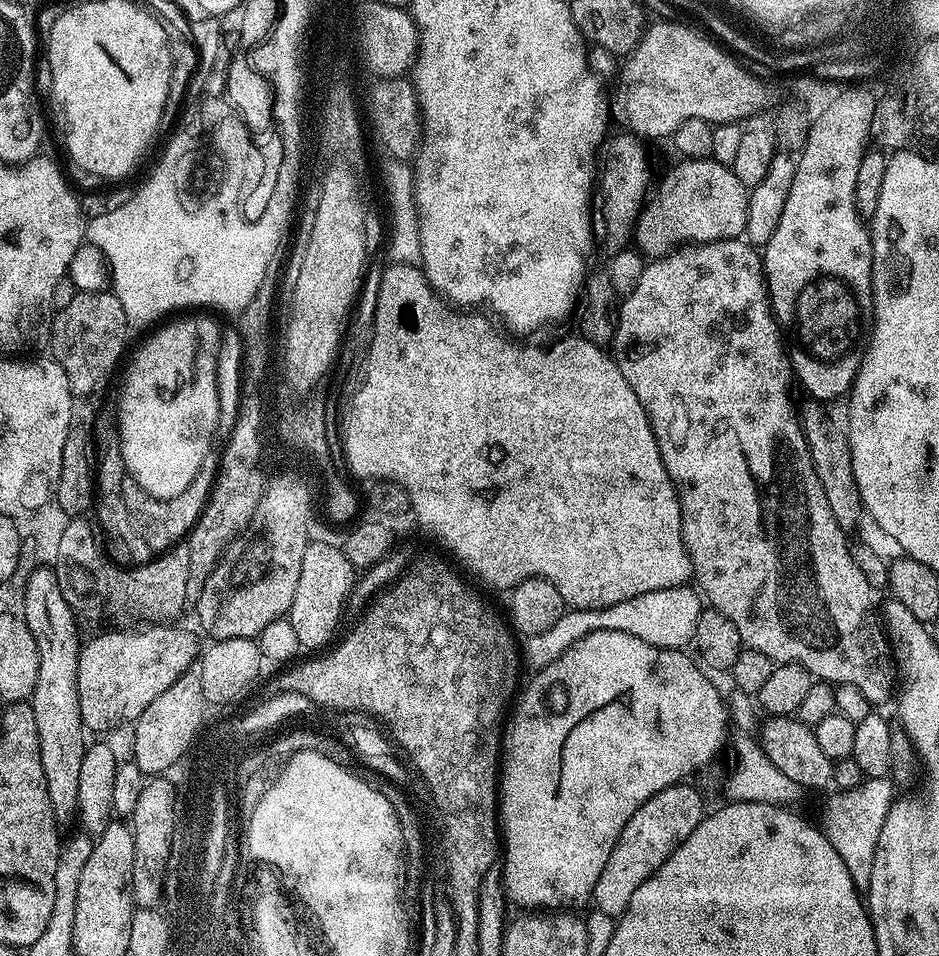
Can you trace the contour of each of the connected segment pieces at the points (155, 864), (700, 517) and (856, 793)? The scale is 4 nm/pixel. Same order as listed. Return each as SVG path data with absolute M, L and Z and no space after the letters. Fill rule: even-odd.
M152 778L144 785L138 796L130 819L134 838L134 878L132 879L132 902L142 902L142 908L159 909L156 900L160 894L160 876L164 876L164 856L168 856L168 832L172 832L172 788L169 779Z
M744 238L708 240L705 244L689 242L683 246L677 246L673 248L671 252L653 259L651 262L645 263L642 282L638 282L638 286L634 288L629 296L623 297L622 303L619 305L618 315L616 317L614 349L615 348L614 359L617 366L622 370L622 378L626 378L626 382L630 382L630 390L634 390L634 394L638 394L638 402L642 402L642 406L646 410L648 421L654 430L654 438L658 442L658 450L662 454L662 462L666 466L666 470L670 474L673 484L676 485L676 493L680 495L682 542L686 546L686 554L692 563L695 587L702 593L703 599L707 601L711 607L718 609L722 614L726 614L726 618L730 618L730 622L734 622L734 626L742 638L744 647L762 650L762 654L766 654L766 658L770 658L773 662L806 666L806 670L817 681L827 682L833 686L838 684L858 686L858 690L862 690L862 694L866 694L866 698L874 706L880 706L880 704L886 703L891 696L893 699L894 689L898 684L898 673L892 659L892 645L888 643L887 635L879 623L864 624L864 619L867 618L868 611L872 608L874 589L870 586L870 583L867 582L866 575L859 568L858 562L855 561L853 549L850 546L848 549L849 537L838 526L838 522L834 522L834 513L830 510L830 502L826 502L826 490L822 490L822 482L818 480L818 474L816 473L814 462L812 461L810 450L808 449L808 442L804 437L804 430L800 425L798 404L797 401L792 401L792 384L794 388L792 362L788 358L788 349L785 341L782 339L782 329L780 325L776 323L775 316L772 315L772 301L768 299L768 282L764 279L764 261L761 253Z
M865 778L858 786L833 791L833 796L824 804L824 836L838 850L838 858L846 862L850 878L858 890L870 886L870 869L874 867L874 850L878 846L878 834L882 832L882 822L886 820L888 807L894 799L894 784L888 778Z

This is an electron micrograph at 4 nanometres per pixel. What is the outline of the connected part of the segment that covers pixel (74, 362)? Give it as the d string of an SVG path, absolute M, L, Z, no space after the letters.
M111 290L77 292L74 299L55 313L50 325L51 355L61 364L73 397L88 396L112 371L128 344L130 325L122 302Z

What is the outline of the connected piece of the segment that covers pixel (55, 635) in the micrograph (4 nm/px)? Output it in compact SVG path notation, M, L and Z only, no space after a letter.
M38 566L25 583L23 613L30 634L38 646L38 682L32 691L31 706L34 710L34 723L38 725L38 750L42 754L42 774L46 774L46 794L50 794L50 806L57 821L64 822L67 816L75 817L78 806L78 777L82 771L82 758L86 747L86 729L82 714L78 710L78 658L82 647L80 632L76 629L77 613L62 598L58 578L51 567Z

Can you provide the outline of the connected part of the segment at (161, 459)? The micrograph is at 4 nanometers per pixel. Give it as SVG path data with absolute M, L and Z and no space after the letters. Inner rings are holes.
M188 314L185 320L160 326L165 328L157 327L157 332L133 354L120 384L118 433L124 468L138 487L156 500L171 500L192 484L202 463L200 444L195 440L196 427L203 420L215 421L218 416L219 392L213 391L213 377L222 328L210 317L200 315L208 314Z

